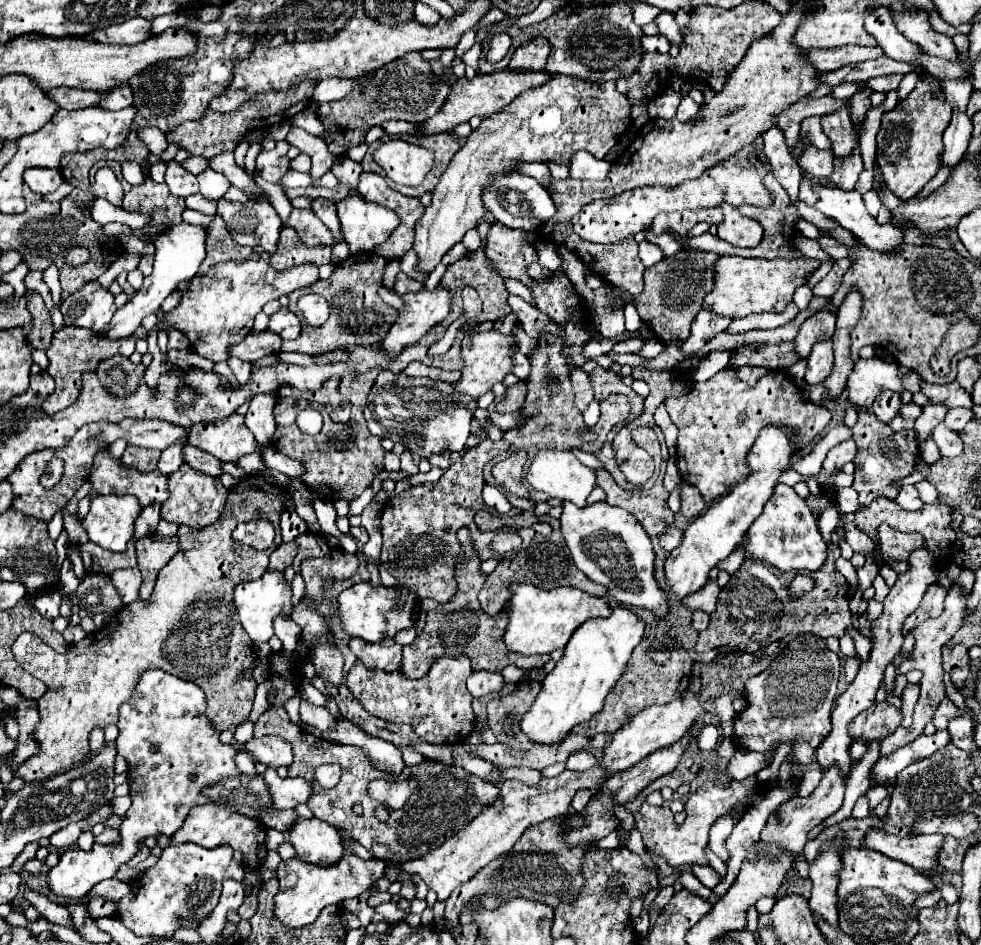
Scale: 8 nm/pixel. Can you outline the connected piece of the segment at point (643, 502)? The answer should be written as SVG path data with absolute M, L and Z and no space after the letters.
M596 469L596 483L606 491L606 501L628 509L650 537L660 535L674 521L674 513L668 509L668 491L663 485L664 474L659 476L654 487L646 491L624 491L620 489L606 469Z

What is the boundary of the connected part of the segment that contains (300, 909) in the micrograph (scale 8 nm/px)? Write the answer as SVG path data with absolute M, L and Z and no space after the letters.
M346 853L336 867L316 867L314 863L304 863L300 857L292 857L288 861L280 861L278 865L278 881L280 891L276 895L276 917L286 927L304 927L316 921L320 911L326 905L340 903L344 899L352 899L362 895L372 883L376 883L386 871L386 861L382 859L360 859L356 855Z

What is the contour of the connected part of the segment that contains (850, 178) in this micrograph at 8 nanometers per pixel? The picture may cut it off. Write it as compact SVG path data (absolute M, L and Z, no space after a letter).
M856 149L848 159L836 157L836 165L834 165L834 173L830 175L830 181L844 191L852 191L862 169L864 169L864 165L862 165L862 157L860 157L860 149Z

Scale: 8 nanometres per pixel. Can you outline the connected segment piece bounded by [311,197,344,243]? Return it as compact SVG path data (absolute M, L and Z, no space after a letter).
M318 197L312 201L311 208L314 214L322 220L324 225L331 231L335 242L344 242L335 203Z

